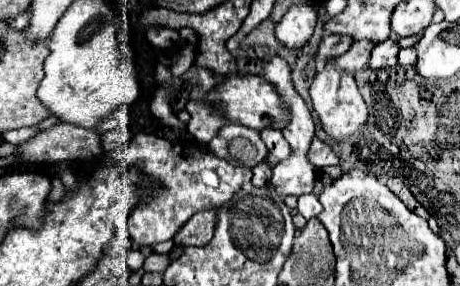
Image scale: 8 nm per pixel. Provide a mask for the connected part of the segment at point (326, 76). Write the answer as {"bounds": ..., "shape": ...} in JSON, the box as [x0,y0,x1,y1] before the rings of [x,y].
{"bounds":[309,59,367,139],"shape":[[[329,59],[319,67],[309,93],[313,99],[313,107],[321,119],[321,125],[331,137],[345,139],[347,135],[359,131],[367,123],[367,107],[357,89],[357,83],[345,69],[335,65],[335,59]]]}

